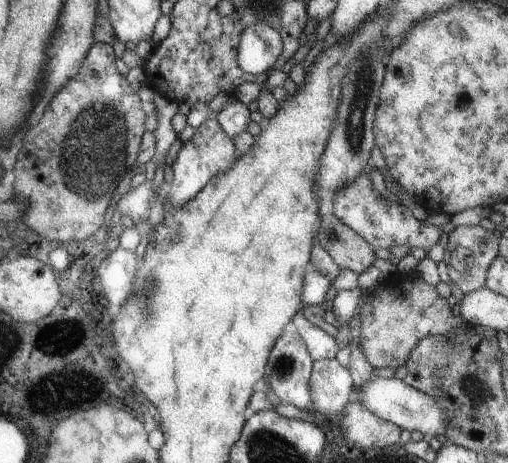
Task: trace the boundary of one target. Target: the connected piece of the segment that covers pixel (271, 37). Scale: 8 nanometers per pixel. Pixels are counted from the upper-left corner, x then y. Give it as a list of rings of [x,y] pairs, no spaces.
[[[266,23],[249,25],[238,47],[240,67],[253,75],[269,73],[283,51],[284,42],[281,35]]]

